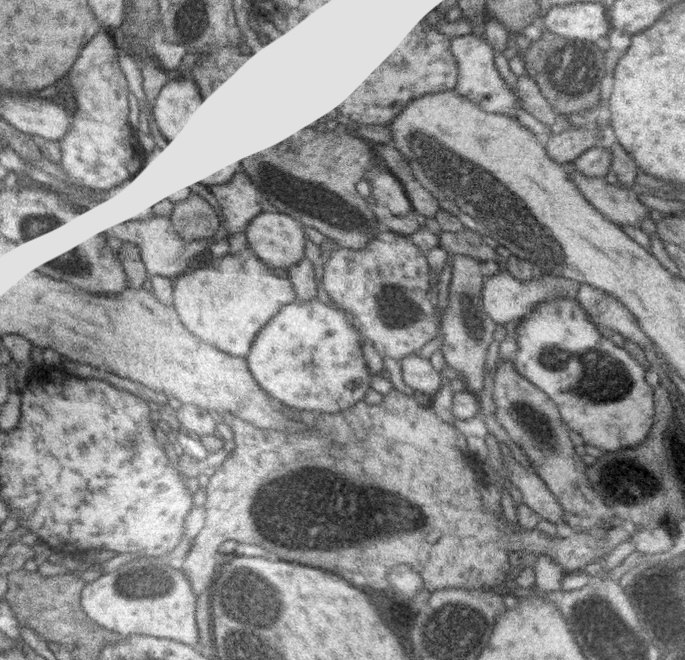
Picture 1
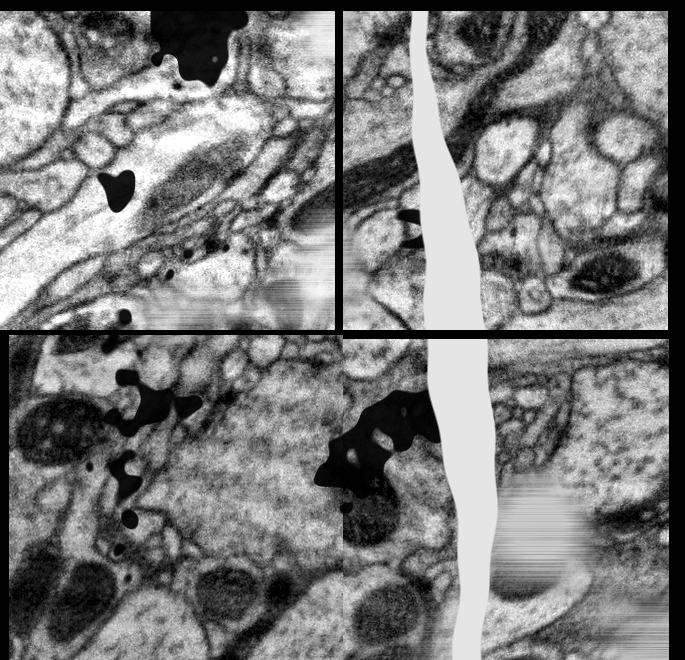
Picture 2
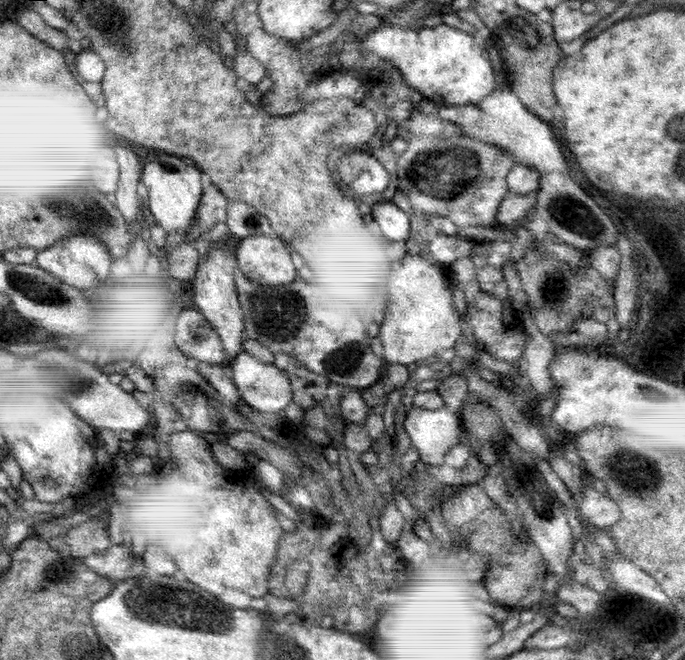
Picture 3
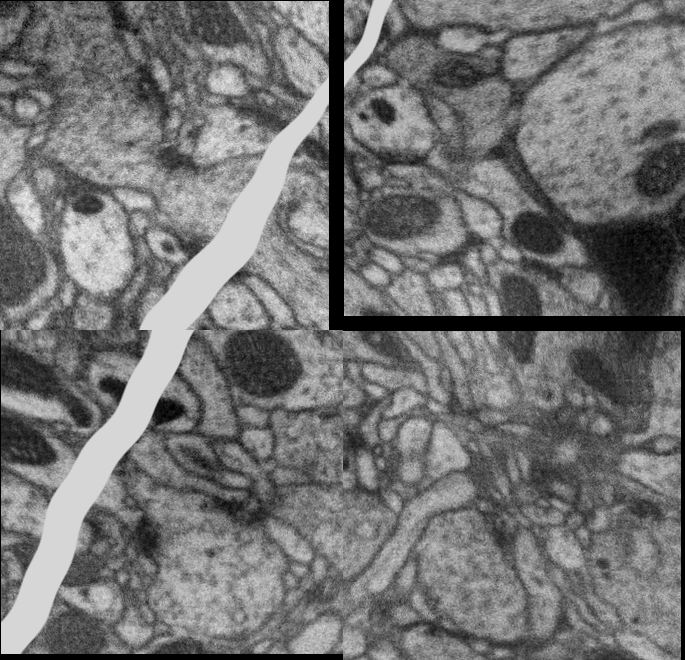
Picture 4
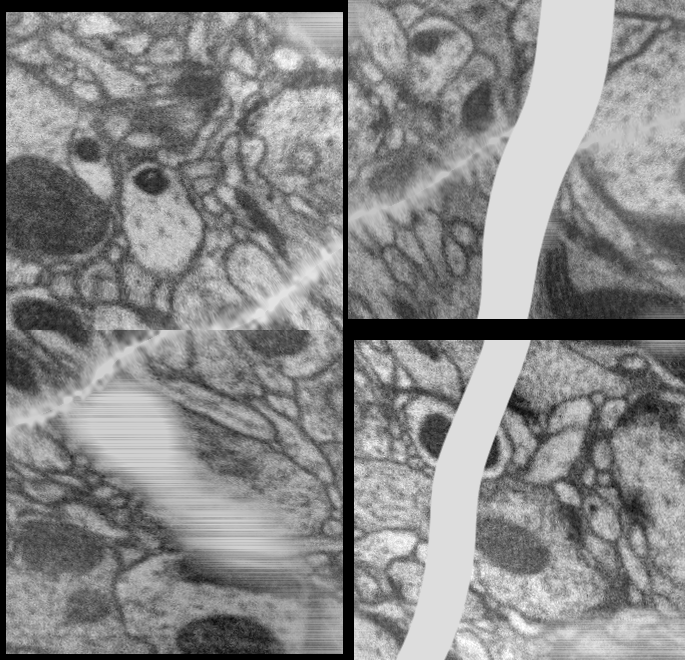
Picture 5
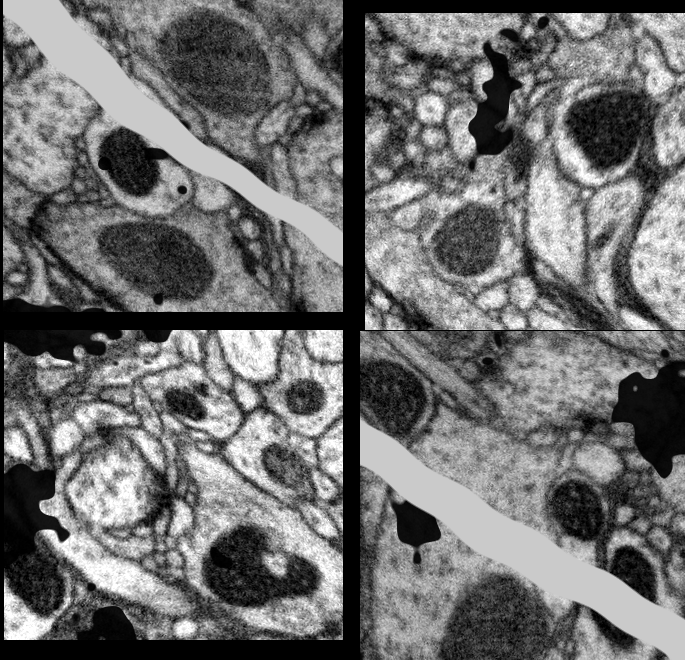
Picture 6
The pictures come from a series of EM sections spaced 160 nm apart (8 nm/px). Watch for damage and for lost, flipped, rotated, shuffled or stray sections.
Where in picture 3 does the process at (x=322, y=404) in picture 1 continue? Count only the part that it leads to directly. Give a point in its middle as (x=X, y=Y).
(x=263, y=386)

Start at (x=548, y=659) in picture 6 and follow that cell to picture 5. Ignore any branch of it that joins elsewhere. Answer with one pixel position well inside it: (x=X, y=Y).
(x=98, y=282)

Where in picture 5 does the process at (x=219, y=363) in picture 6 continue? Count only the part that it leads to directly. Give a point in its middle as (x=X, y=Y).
(x=138, y=284)

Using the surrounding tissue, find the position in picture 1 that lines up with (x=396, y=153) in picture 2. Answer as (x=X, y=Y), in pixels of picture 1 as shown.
(x=285, y=171)

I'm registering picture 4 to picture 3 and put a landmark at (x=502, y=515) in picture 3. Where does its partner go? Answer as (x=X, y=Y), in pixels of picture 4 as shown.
(x=479, y=549)

